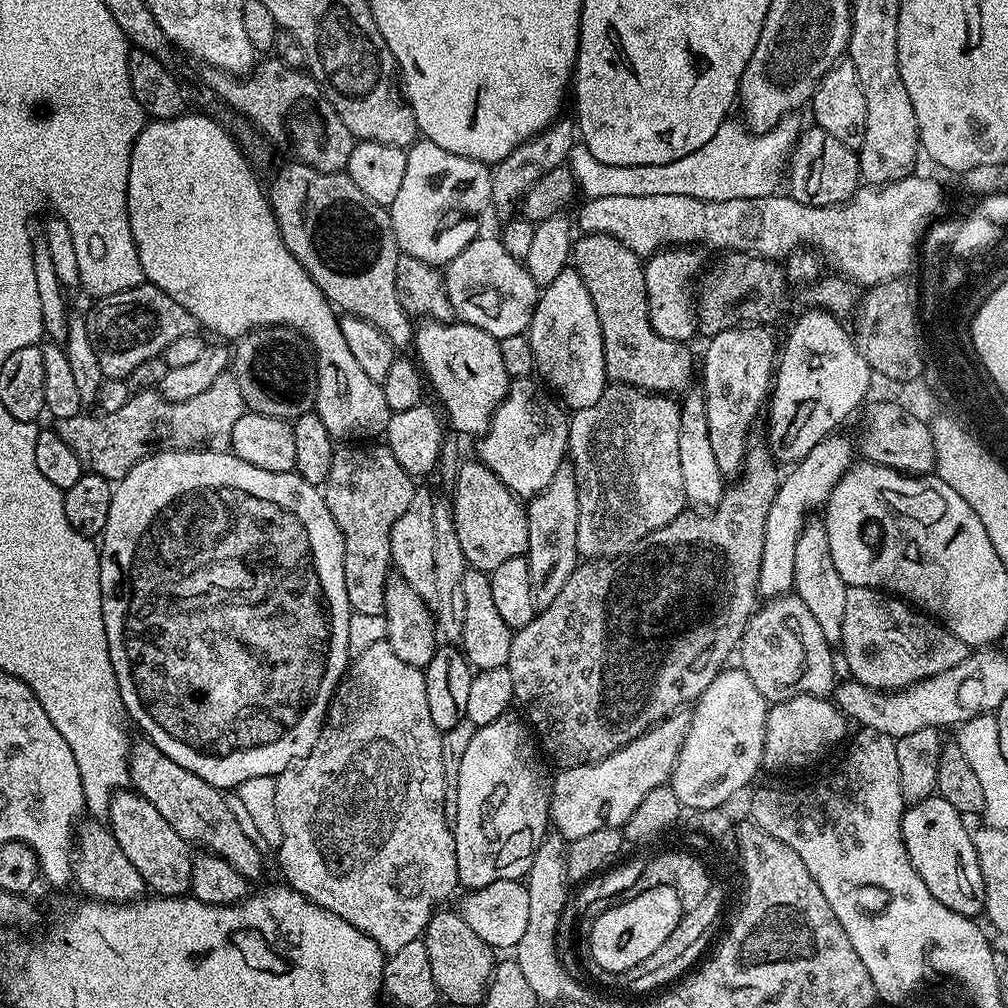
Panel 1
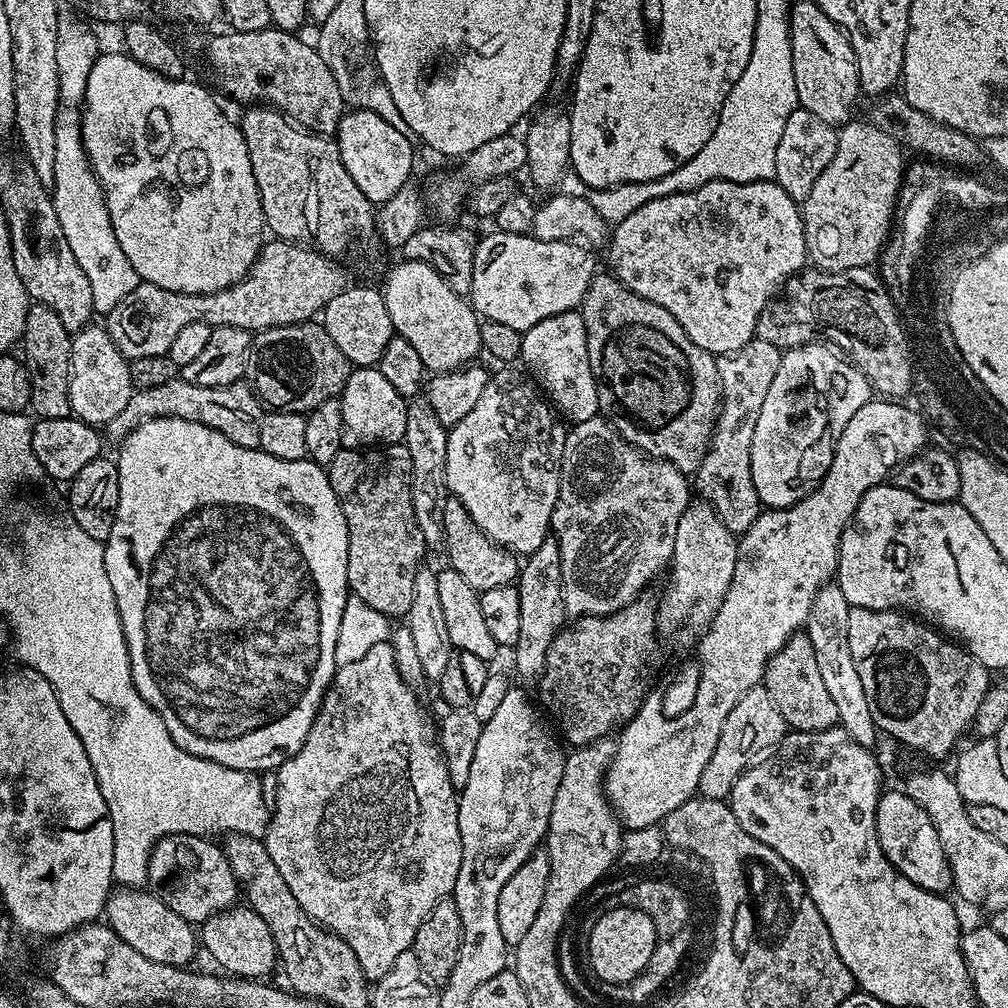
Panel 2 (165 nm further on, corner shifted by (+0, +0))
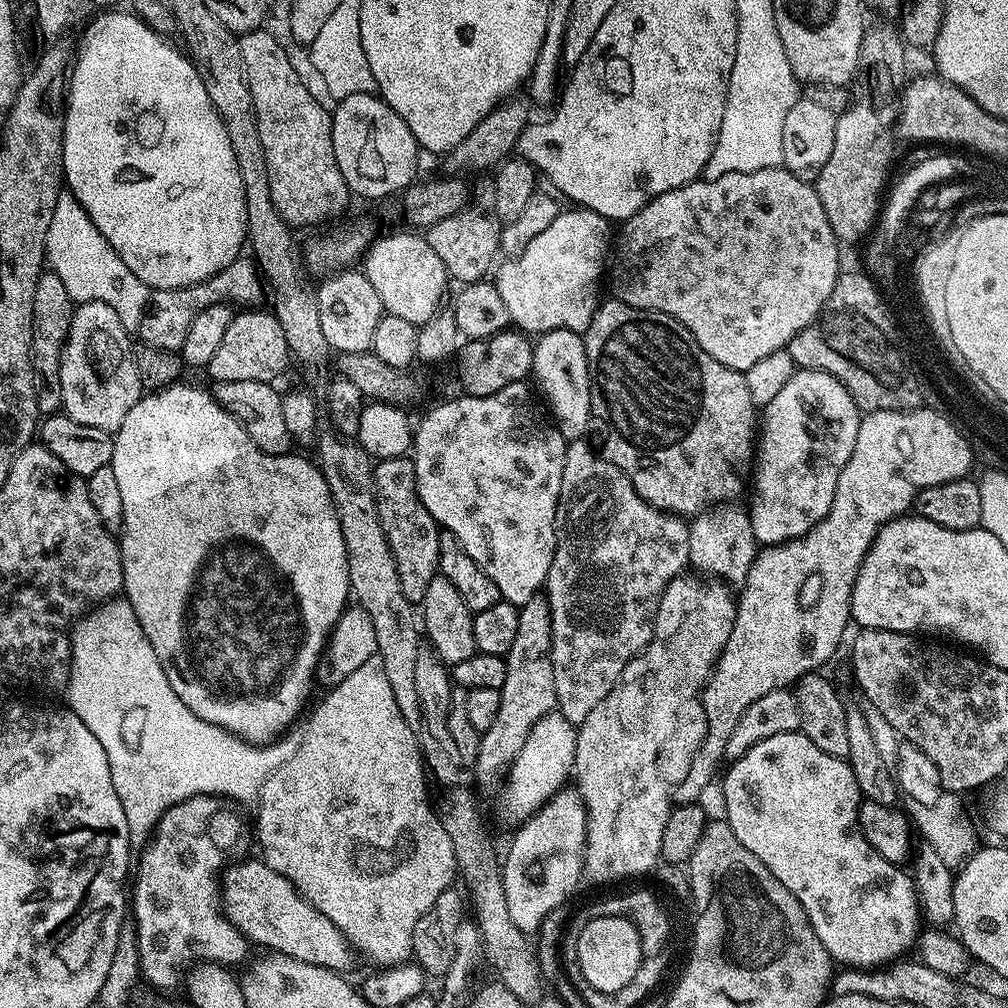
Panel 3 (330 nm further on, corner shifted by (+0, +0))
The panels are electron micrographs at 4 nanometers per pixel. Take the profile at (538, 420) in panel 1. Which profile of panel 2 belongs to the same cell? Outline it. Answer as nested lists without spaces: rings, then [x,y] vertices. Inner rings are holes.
[[[512,370],[500,371],[504,372],[489,375],[486,390],[482,390],[482,398],[478,398],[474,410],[470,410],[462,422],[447,429],[445,484],[454,499],[466,506],[470,518],[474,518],[476,525],[499,548],[527,558],[550,535],[552,511],[560,489],[562,450],[568,432],[535,383],[524,381],[516,372],[508,372]]]

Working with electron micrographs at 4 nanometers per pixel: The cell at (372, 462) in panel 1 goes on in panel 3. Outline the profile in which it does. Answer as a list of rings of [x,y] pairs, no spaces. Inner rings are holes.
[[[395,456],[379,461],[372,469],[378,518],[388,539],[394,562],[398,566],[398,578],[406,598],[413,602],[423,601],[426,586],[430,586],[440,567],[441,527],[436,519],[422,506],[416,493],[416,471],[408,456]]]

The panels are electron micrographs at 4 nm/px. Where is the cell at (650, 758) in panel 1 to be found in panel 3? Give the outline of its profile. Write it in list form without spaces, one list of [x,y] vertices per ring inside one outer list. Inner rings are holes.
[[[935,407],[913,408],[911,412],[870,412],[867,413],[860,421],[860,429],[858,430],[858,438],[854,442],[854,454],[850,458],[850,462],[846,462],[846,466],[842,470],[842,474],[838,474],[838,486],[834,494],[834,502],[832,508],[825,514],[824,519],[806,533],[799,540],[790,540],[783,544],[773,546],[764,546],[759,549],[756,562],[752,565],[750,574],[744,579],[742,587],[738,592],[736,600],[736,617],[734,618],[734,630],[730,630],[730,638],[726,642],[724,652],[720,659],[717,660],[715,668],[712,670],[708,683],[704,686],[702,699],[704,701],[704,713],[706,714],[706,722],[708,723],[708,733],[702,742],[702,746],[698,750],[698,754],[691,764],[690,774],[677,785],[675,791],[675,799],[679,803],[693,803],[709,784],[720,760],[725,759],[724,751],[726,750],[726,742],[730,742],[730,734],[734,734],[734,726],[738,726],[738,718],[742,718],[742,714],[754,702],[758,702],[758,698],[762,698],[762,694],[770,694],[779,688],[788,688],[795,685],[800,677],[815,673],[836,651],[840,648],[840,639],[844,636],[848,624],[852,620],[852,591],[854,590],[854,582],[858,578],[858,572],[862,566],[862,562],[866,558],[868,552],[872,548],[872,544],[876,540],[876,534],[880,530],[881,524],[888,524],[909,511],[916,503],[916,496],[930,486],[938,486],[946,482],[954,482],[955,480],[963,480],[969,475],[968,472],[974,463],[973,447],[969,437],[953,421],[947,420],[943,416],[943,411],[937,410]]]

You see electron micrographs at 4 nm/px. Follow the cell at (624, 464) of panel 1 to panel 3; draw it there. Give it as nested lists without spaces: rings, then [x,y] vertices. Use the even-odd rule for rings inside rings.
[[[574,440],[569,443],[566,450],[566,462],[562,466],[562,486],[558,494],[556,507],[556,549],[554,562],[550,562],[548,579],[546,581],[546,595],[550,606],[550,626],[552,627],[552,665],[554,666],[554,690],[556,691],[556,708],[571,724],[579,726],[610,694],[610,690],[620,680],[622,670],[638,653],[643,652],[645,646],[652,641],[652,626],[656,623],[656,611],[660,605],[662,594],[670,581],[681,575],[683,568],[689,567],[688,562],[688,529],[689,525],[683,519],[660,511],[659,508],[650,506],[634,490],[630,478],[618,466],[614,466],[603,455],[592,453],[592,448],[584,440]]]

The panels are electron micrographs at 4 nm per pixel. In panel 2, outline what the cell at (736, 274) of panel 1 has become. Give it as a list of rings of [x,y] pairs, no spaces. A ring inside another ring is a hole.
[[[871,267],[855,268],[854,270],[846,270],[845,272],[839,270],[805,270],[796,273],[788,279],[788,283],[784,285],[782,291],[775,298],[768,301],[768,305],[762,310],[762,314],[758,318],[758,326],[756,327],[756,336],[761,340],[770,342],[775,348],[787,350],[789,348],[796,348],[799,344],[813,343],[817,338],[821,341],[827,342],[831,347],[839,350],[847,359],[855,364],[856,369],[868,379],[868,383],[872,385],[873,393],[879,394],[884,398],[904,398],[908,393],[908,352],[904,352],[904,336],[900,336],[900,324],[902,323],[901,316],[896,311],[896,306],[891,300],[891,296],[884,286],[880,276],[877,275]]]

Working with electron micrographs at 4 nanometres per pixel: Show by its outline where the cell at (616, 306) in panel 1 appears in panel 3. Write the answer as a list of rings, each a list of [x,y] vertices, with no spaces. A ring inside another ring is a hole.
[[[609,298],[597,307],[594,318],[590,322],[587,332],[583,333],[588,359],[588,373],[590,374],[590,402],[595,423],[604,427],[604,449],[602,455],[618,470],[630,478],[634,490],[650,506],[679,518],[696,518],[701,514],[715,509],[717,506],[728,506],[744,492],[744,483],[749,483],[754,472],[754,445],[758,440],[758,405],[750,398],[750,386],[746,386],[743,372],[735,372],[732,368],[722,366],[706,350],[694,342],[690,330],[682,326],[674,318],[661,312],[646,312],[643,308],[631,308],[629,304]]]

